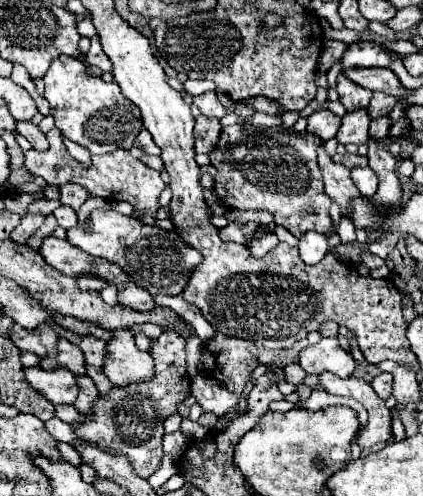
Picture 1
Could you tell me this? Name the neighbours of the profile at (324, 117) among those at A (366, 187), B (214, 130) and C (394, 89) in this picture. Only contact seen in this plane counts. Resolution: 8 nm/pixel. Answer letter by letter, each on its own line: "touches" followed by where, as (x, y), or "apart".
A: apart
B: apart
C: apart

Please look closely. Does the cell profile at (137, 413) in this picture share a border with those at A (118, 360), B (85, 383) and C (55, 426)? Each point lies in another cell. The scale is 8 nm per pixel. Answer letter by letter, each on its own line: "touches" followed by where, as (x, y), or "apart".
A: touches (143, 379)
B: touches (91, 405)
C: touches (74, 431)

